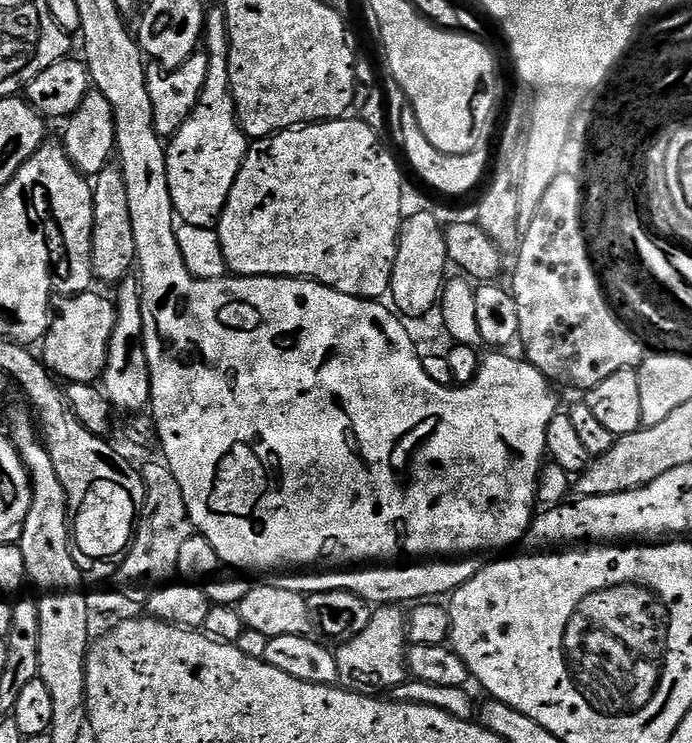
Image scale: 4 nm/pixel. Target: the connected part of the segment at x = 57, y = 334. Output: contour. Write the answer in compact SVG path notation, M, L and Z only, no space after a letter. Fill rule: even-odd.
M96 290L70 296L52 318L48 335L42 341L44 367L61 381L73 384L90 384L99 381L104 375L108 361L110 336L116 325L116 306L111 299L99 296Z

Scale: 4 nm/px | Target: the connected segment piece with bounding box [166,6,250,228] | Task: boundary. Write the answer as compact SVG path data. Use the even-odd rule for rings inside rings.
M216 6L213 12L211 9L205 15L202 48L208 57L206 86L194 110L186 118L186 122L176 131L175 136L171 137L166 151L168 153L168 193L172 199L173 213L185 224L210 228L219 221L220 215L224 212L226 202L230 198L230 190L238 178L240 167L244 165L244 159L248 157L250 147L249 137L245 136L240 123L236 121L236 107L232 97L228 69L228 20L224 16L223 7Z

